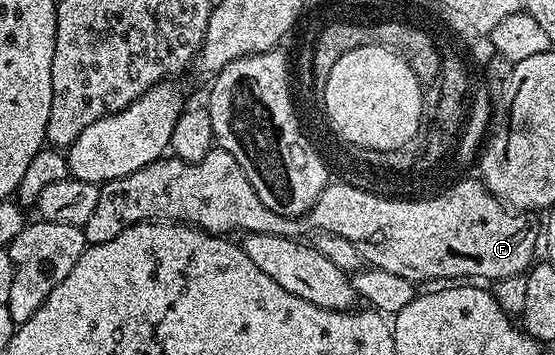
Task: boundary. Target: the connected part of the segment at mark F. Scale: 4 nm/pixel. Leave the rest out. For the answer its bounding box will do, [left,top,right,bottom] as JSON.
[82,147,536,283]

